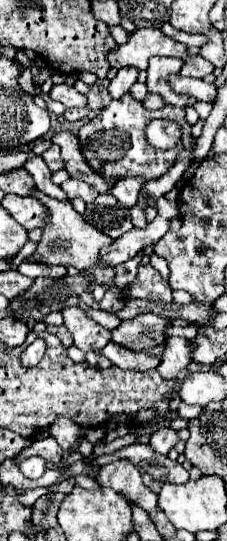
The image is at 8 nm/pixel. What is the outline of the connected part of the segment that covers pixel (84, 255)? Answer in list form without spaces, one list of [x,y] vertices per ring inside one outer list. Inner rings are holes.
[[[35,190],[35,198],[41,200],[51,214],[51,224],[47,226],[47,230],[43,230],[43,238],[37,246],[37,250],[25,258],[27,262],[37,262],[37,264],[49,264],[49,266],[73,266],[79,272],[85,270],[97,270],[99,274],[91,278],[91,284],[101,284],[105,288],[113,288],[113,278],[115,278],[115,268],[105,266],[99,262],[99,250],[103,246],[111,244],[111,238],[107,234],[101,234],[99,230],[95,230],[91,224],[87,224],[71,206],[71,202],[55,202],[55,198],[47,198],[45,194],[39,194],[39,190]]]

